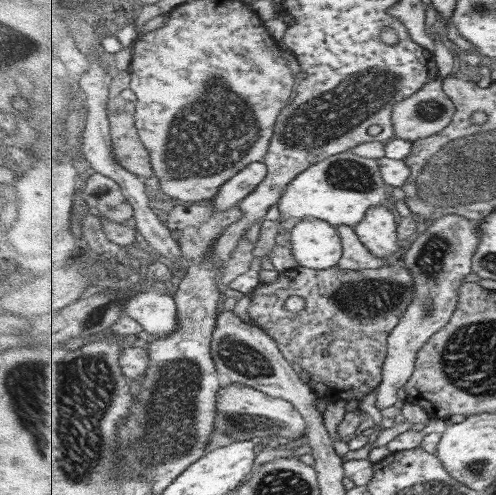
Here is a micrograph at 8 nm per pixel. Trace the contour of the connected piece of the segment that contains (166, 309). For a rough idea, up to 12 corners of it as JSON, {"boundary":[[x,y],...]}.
{"boundary":[[155,290],[125,296],[123,314],[150,338],[180,328],[176,298]]}

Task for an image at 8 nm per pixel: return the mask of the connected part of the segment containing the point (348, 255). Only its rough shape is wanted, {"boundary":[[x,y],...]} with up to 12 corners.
{"boundary":[[337,225],[344,243],[341,270],[378,269],[380,260],[354,227]]}

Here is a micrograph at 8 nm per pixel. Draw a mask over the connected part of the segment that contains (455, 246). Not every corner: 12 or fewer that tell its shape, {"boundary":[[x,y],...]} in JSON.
{"boundary":[[426,223],[402,263],[415,300],[388,339],[380,410],[399,402],[421,348],[449,324],[479,224]]}

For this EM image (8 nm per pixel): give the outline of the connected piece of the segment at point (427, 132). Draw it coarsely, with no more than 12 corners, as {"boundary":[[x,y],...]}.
{"boundary":[[439,76],[393,108],[395,138],[416,141],[454,120]]}

